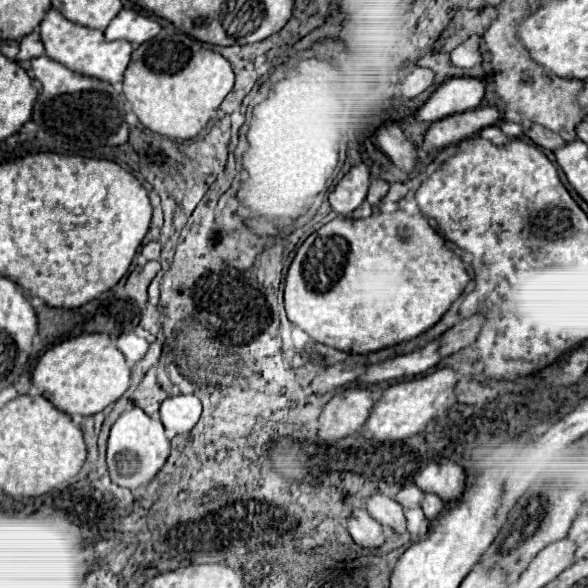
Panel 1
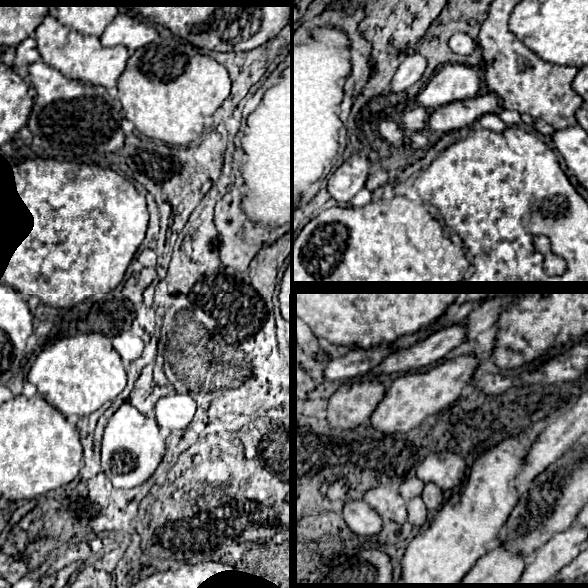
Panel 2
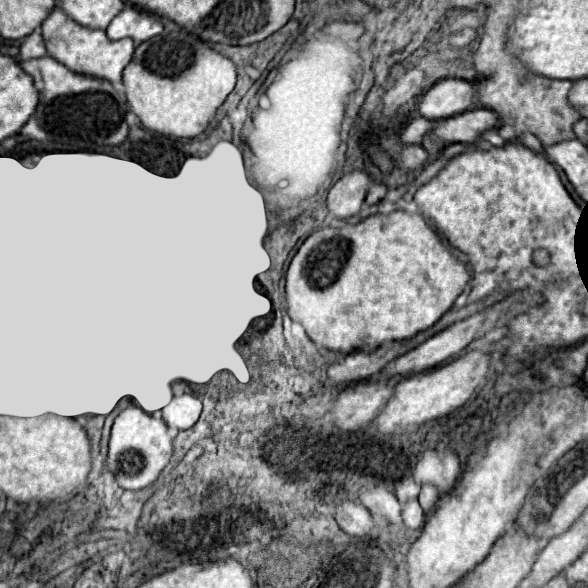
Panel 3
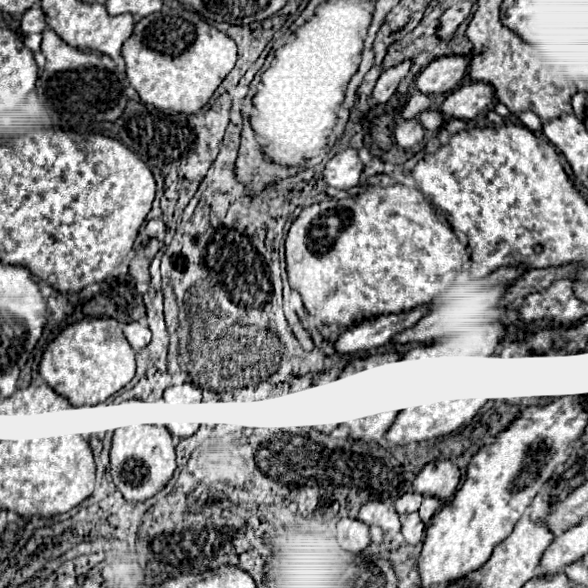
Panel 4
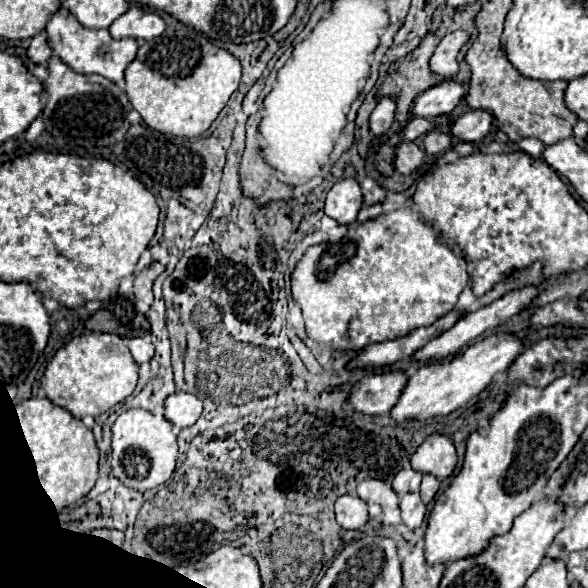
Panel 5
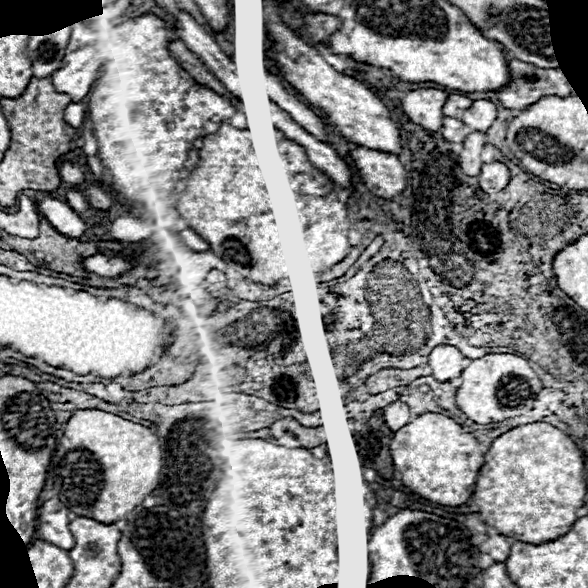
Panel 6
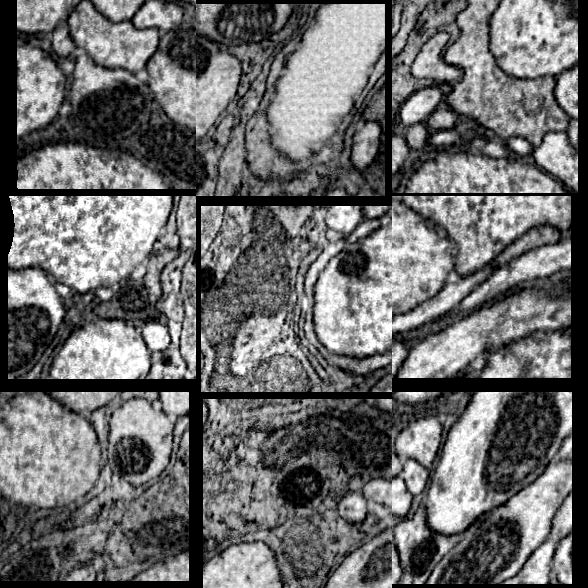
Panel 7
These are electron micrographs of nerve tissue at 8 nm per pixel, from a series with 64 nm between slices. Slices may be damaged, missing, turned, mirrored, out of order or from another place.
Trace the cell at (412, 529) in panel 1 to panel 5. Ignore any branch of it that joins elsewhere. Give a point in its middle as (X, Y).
(413, 510)

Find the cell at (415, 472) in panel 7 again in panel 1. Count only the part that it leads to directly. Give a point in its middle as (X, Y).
(433, 507)

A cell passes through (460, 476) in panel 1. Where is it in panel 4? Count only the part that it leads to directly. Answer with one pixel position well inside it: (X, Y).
(439, 477)

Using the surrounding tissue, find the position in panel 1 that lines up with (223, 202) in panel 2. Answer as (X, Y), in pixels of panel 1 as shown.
(227, 196)

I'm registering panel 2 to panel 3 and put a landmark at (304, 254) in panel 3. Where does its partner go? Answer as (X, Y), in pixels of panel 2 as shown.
(304, 240)

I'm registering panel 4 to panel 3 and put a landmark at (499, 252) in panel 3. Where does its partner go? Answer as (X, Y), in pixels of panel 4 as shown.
(498, 237)

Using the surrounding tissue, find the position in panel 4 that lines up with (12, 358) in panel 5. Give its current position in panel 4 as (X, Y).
(11, 345)

